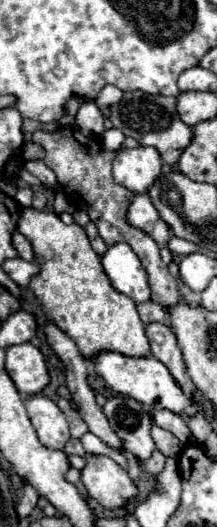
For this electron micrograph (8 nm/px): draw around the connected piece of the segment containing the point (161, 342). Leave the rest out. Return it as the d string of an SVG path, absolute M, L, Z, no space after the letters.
M147 324L145 334L151 344L151 352L157 360L161 360L173 374L173 378L183 386L183 390L193 390L195 384L191 384L191 378L187 376L185 364L183 364L183 352L179 348L179 342L175 340L173 330L167 324Z

